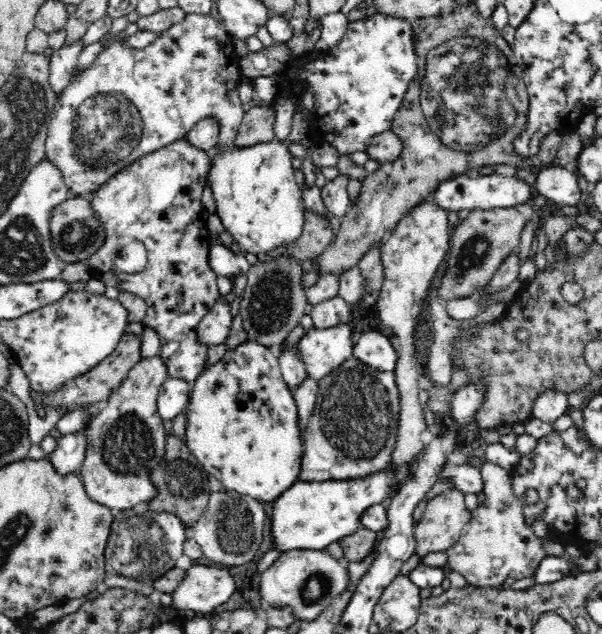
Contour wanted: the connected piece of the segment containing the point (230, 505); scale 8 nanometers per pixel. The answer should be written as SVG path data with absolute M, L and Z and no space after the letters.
M234 490L211 492L206 511L188 529L189 536L200 544L204 555L210 560L226 566L242 565L256 558L256 551L262 543L262 531L264 531L264 519L266 519L264 510L266 508L262 509L261 501L238 494Z

